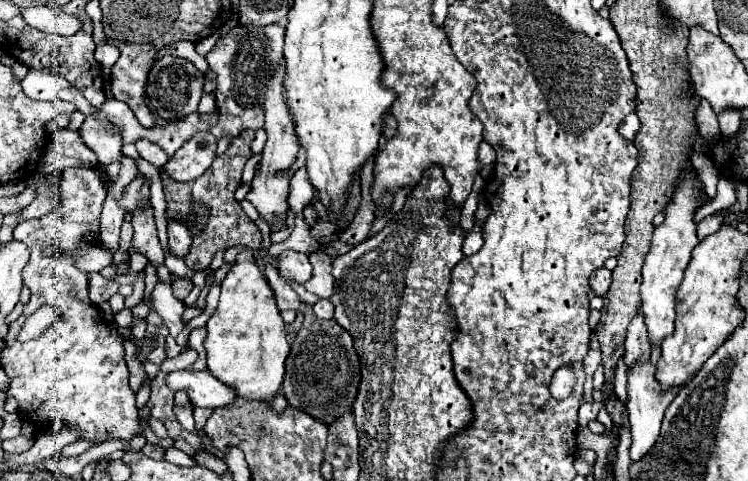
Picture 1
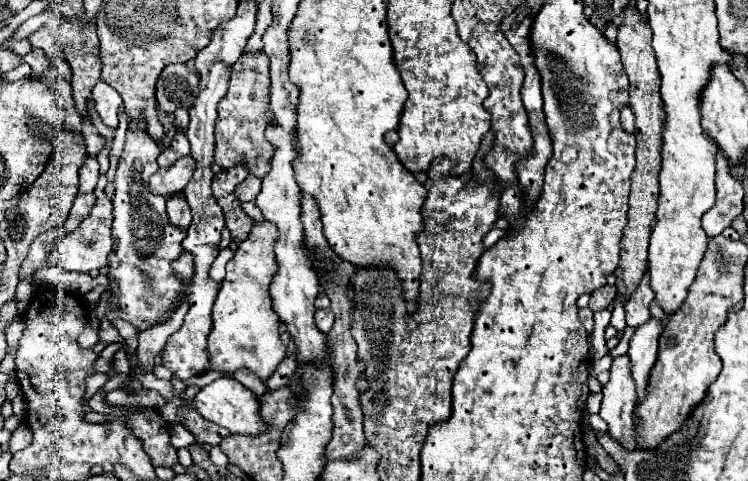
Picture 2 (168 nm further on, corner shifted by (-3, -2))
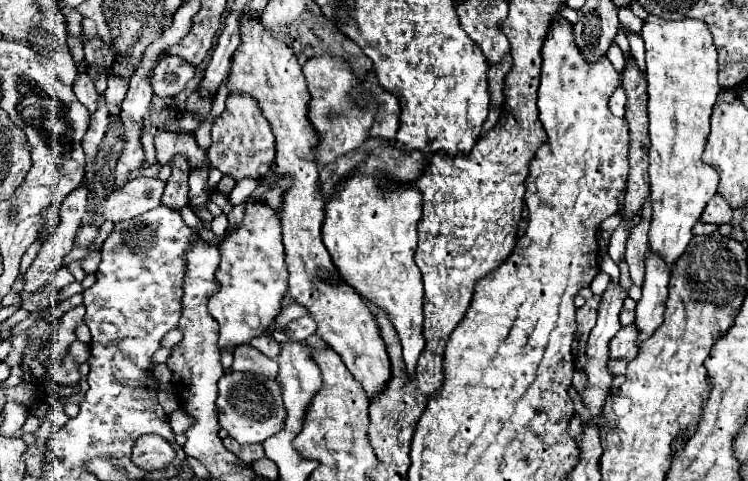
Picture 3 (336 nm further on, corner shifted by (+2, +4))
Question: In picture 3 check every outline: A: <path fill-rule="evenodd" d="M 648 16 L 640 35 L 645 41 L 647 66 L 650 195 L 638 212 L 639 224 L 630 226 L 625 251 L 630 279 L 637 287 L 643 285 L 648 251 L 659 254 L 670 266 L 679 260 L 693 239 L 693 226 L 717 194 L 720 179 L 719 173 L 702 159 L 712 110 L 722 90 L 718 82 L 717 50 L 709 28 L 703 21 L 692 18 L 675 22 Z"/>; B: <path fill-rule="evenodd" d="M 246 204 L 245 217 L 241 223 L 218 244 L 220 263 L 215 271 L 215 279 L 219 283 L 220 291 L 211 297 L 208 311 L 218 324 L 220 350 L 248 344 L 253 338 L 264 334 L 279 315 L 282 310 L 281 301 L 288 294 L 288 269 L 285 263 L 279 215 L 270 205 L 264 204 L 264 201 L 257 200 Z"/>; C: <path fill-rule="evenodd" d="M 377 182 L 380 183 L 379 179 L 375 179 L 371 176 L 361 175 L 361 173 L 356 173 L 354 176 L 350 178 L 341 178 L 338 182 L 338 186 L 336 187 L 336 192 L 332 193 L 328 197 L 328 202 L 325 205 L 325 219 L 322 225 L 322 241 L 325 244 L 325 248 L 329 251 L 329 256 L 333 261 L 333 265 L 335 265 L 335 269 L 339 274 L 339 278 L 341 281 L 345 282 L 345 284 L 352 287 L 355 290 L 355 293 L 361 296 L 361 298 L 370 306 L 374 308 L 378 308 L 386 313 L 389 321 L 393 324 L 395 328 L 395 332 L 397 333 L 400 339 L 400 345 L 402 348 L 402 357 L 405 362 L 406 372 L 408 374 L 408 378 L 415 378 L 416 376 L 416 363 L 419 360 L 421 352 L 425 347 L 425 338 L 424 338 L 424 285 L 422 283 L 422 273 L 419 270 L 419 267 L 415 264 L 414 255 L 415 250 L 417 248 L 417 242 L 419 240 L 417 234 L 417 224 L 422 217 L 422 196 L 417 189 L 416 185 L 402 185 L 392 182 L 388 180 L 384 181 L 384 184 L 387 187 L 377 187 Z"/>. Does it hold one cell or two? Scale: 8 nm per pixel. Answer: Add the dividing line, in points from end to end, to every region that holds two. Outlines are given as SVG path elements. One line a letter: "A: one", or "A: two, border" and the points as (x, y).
A: two, border (648, 196), (651, 201), (651, 217), (647, 233), (647, 242), (650, 250)
B: one
C: one

